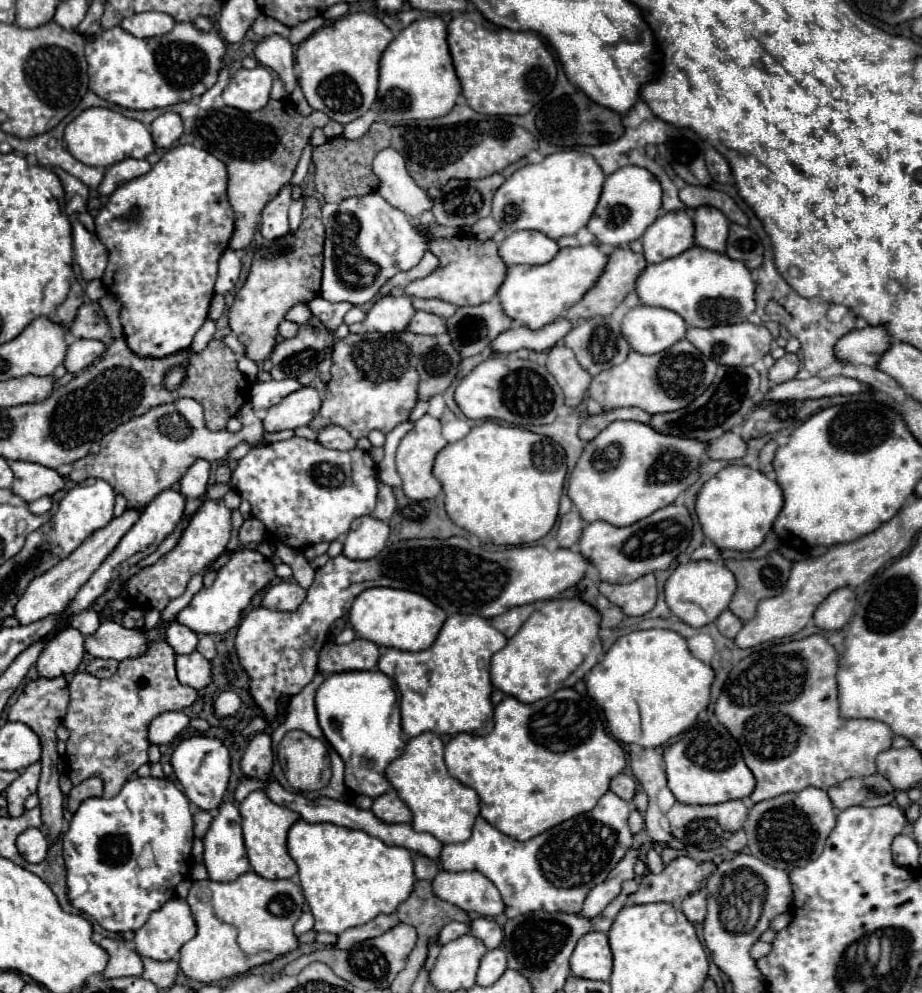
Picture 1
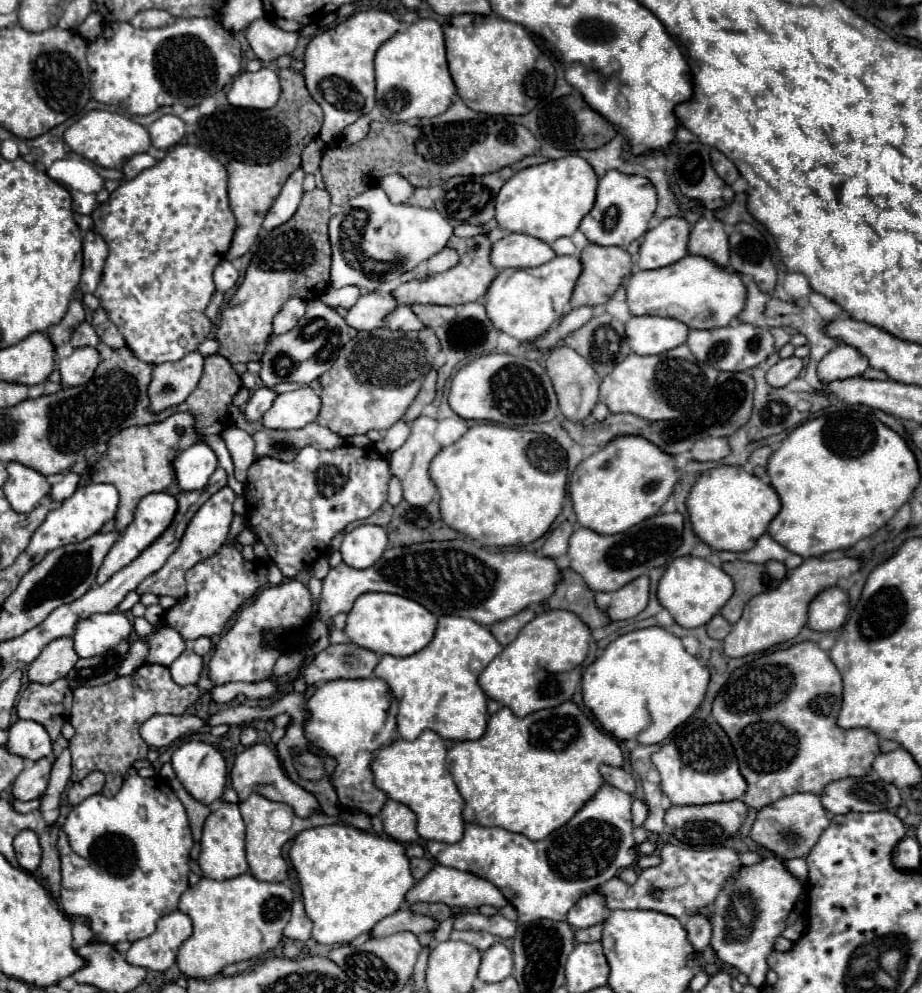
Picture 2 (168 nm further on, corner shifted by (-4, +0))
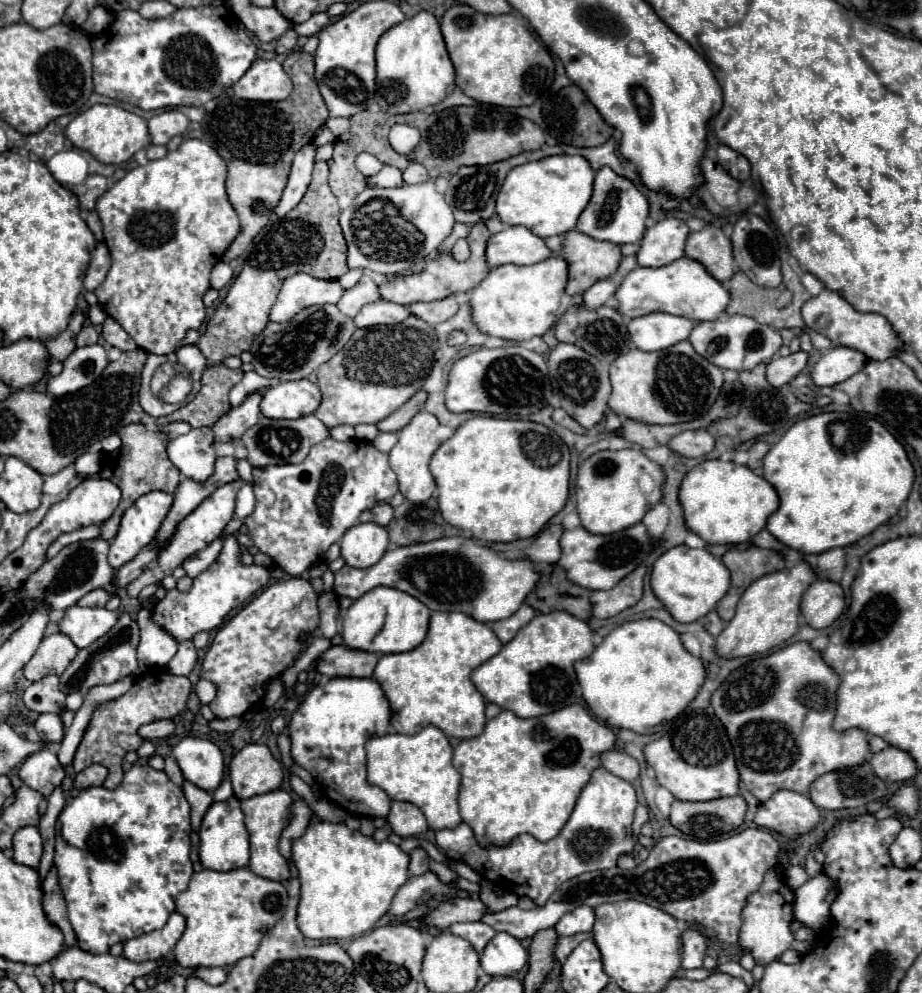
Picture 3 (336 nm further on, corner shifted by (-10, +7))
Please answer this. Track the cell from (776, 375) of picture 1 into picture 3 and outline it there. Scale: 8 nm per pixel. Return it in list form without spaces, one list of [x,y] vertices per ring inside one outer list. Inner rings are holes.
[[[796,352],[786,358],[774,358],[770,364],[766,364],[766,378],[772,386],[780,388],[788,384],[792,378],[796,378],[808,364],[808,354],[806,352]]]

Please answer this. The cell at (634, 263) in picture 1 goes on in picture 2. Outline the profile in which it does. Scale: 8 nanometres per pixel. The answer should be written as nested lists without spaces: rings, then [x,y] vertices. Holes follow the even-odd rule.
[[[588,245],[582,255],[580,261],[584,265],[582,275],[576,283],[574,295],[570,299],[570,305],[576,307],[584,307],[584,305],[606,305],[610,301],[610,297],[618,291],[618,287],[622,285],[624,279],[628,279],[632,275],[632,257],[626,249],[622,247],[602,247],[602,245]]]

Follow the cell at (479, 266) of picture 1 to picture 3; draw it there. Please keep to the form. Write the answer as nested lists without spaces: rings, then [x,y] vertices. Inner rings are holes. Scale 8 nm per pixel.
[[[482,222],[474,224],[472,230],[470,230],[470,234],[468,234],[468,244],[470,244],[470,252],[472,252],[468,260],[458,262],[450,254],[438,254],[438,256],[434,256],[436,260],[428,258],[424,262],[424,268],[420,272],[414,272],[414,274],[408,274],[408,276],[396,276],[396,278],[380,284],[378,286],[380,288],[380,298],[388,300],[388,302],[394,302],[394,304],[408,306],[408,304],[414,304],[414,302],[442,300],[442,298],[446,298],[450,294],[472,290],[488,274],[488,264],[486,264],[486,256],[484,256],[488,238],[490,238],[488,228]]]

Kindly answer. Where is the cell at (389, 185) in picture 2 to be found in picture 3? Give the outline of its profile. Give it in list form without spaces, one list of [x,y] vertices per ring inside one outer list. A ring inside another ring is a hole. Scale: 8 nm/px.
[[[384,166],[378,174],[374,174],[374,178],[368,178],[366,182],[368,186],[378,186],[378,188],[396,188],[404,184],[402,172],[394,166]]]

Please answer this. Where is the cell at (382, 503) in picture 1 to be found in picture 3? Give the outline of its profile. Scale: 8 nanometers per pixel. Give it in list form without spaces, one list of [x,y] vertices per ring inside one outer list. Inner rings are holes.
[[[382,504],[382,506],[374,506],[372,508],[372,522],[380,524],[380,526],[386,526],[390,520],[392,520],[392,506],[390,504]]]

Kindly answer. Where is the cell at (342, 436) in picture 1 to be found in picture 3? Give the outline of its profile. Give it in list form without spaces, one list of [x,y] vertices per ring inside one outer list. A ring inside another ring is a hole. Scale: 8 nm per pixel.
[[[314,414],[296,420],[272,420],[260,416],[258,422],[250,430],[246,430],[246,434],[242,434],[240,440],[248,450],[246,460],[252,466],[272,466],[272,464],[300,464],[306,458],[308,450],[328,436],[330,436],[328,428]]]

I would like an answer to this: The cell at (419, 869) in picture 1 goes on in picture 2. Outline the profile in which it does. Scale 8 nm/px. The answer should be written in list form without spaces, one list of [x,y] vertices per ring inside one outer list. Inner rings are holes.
[[[412,857],[412,859],[410,859],[410,867],[412,867],[412,875],[414,875],[414,879],[420,881],[420,879],[426,877],[426,873],[428,873],[434,865],[432,865],[432,861],[430,861],[428,857],[422,857],[422,859]]]

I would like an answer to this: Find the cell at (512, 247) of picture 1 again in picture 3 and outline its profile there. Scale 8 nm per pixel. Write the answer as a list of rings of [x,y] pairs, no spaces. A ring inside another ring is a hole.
[[[506,226],[502,232],[494,234],[486,246],[490,268],[502,264],[528,266],[550,258],[550,254],[552,252],[546,248],[544,240],[524,226]]]

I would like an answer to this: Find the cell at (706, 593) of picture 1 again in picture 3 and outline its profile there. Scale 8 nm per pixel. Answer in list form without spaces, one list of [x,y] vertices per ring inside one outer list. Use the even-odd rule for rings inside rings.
[[[684,544],[666,550],[652,566],[650,586],[654,596],[664,604],[676,622],[696,622],[704,618],[730,588],[730,572],[720,558],[708,550],[688,548]]]

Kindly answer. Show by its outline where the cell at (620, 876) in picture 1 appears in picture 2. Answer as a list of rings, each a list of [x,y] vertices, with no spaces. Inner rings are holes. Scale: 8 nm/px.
[[[600,893],[584,895],[568,913],[568,923],[576,929],[586,929],[590,925],[602,923],[608,917],[608,907],[604,905],[604,897]]]

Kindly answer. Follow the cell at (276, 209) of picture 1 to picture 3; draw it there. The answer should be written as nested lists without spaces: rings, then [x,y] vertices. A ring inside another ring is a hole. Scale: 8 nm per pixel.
[[[308,144],[302,150],[296,152],[294,162],[292,162],[292,170],[290,170],[290,176],[288,176],[288,184],[286,184],[278,206],[274,210],[280,218],[284,214],[288,214],[294,206],[298,206],[302,196],[306,194],[306,188],[308,188],[310,176],[312,176],[314,154],[316,154],[314,144]]]

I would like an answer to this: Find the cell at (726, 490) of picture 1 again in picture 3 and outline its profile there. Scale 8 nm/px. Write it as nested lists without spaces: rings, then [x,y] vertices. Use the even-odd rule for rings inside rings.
[[[704,460],[686,474],[678,500],[684,510],[684,524],[708,544],[746,544],[764,526],[766,518],[778,510],[776,490],[748,466],[722,460]]]

